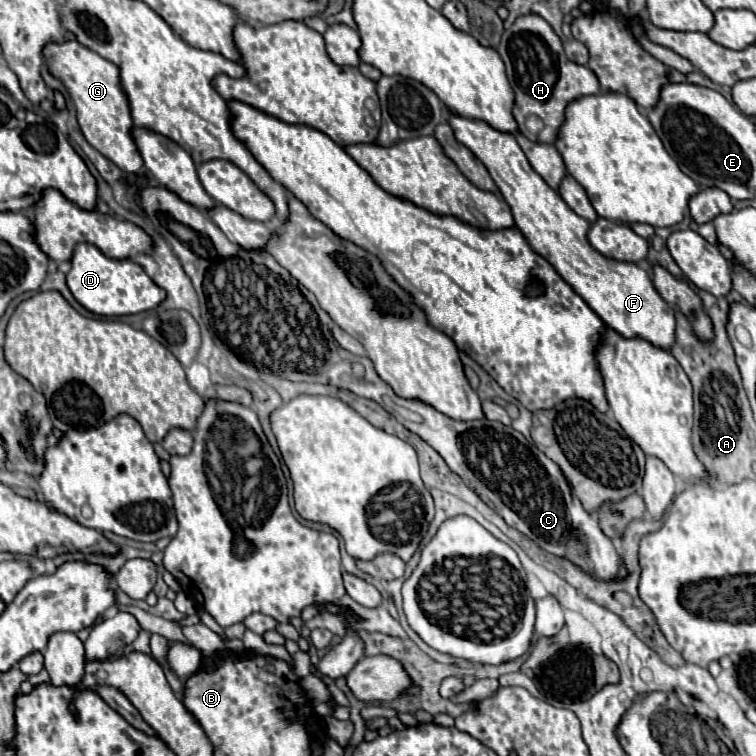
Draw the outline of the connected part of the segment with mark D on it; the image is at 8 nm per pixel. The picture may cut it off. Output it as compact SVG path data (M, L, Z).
M78 244L74 248L74 256L70 260L72 268L66 276L68 288L74 298L90 312L98 316L124 316L138 314L150 308L156 308L164 298L164 290L152 282L152 278L132 260L114 260L106 258L92 244Z

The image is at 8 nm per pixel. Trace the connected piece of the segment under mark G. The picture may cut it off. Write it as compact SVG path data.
M76 40L48 46L48 50L44 50L44 56L50 66L50 72L62 80L62 84L66 86L76 104L78 124L82 128L84 138L100 154L104 154L110 162L114 162L122 172L146 178L144 162L132 136L134 122L130 114L128 96L120 82L120 68Z

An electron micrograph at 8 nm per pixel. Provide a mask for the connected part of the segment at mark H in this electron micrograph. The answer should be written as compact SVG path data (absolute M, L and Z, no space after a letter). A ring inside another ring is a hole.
M528 14L524 18L518 18L508 30L502 34L502 42L498 46L498 54L506 66L508 82L516 94L514 102L514 118L518 122L520 132L532 140L542 144L556 144L560 126L564 124L564 110L570 102L582 98L600 94L600 82L596 74L588 66L580 66L570 62L564 56L564 48L560 38L554 34L554 30L544 22L544 18L536 14ZM538 116L542 120L542 130L536 134L526 128L526 118Z

